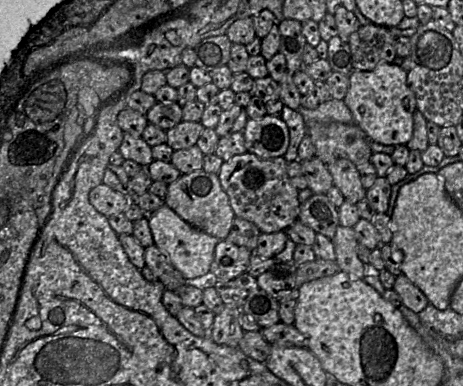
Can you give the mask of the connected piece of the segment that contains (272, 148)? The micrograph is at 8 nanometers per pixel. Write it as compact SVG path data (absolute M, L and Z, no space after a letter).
M265 116L258 119L249 119L243 130L246 150L262 159L283 157L290 142L289 130L281 117Z

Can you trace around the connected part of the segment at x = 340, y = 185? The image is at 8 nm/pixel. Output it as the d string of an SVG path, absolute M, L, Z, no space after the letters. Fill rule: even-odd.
M337 158L326 164L333 178L333 185L342 193L345 200L357 204L366 198L356 165L348 159Z

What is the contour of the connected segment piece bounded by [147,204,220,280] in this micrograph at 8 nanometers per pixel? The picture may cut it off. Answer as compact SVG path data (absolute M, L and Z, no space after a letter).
M163 204L147 214L153 244L168 259L186 280L207 278L214 260L215 247L220 239L215 238L184 221L178 214Z

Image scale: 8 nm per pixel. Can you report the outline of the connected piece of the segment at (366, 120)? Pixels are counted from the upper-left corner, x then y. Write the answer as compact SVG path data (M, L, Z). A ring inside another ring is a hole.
M397 62L381 63L371 70L353 70L344 98L354 122L371 142L406 145L412 137L416 97L407 83L407 72Z

